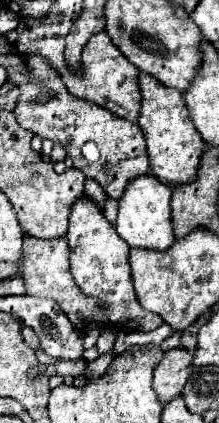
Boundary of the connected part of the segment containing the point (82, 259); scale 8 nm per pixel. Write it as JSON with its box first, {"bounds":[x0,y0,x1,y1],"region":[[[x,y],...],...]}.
{"bounds":[67,196,163,332],"region":[[[81,196],[81,200],[77,200],[71,206],[67,240],[69,240],[71,274],[77,286],[83,290],[83,294],[99,300],[101,312],[109,324],[135,332],[151,332],[163,324],[163,318],[159,314],[143,310],[141,304],[137,302],[131,282],[127,242],[115,232],[113,224],[103,216],[101,208],[95,204],[93,198]]]}

